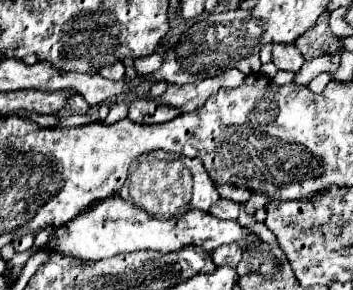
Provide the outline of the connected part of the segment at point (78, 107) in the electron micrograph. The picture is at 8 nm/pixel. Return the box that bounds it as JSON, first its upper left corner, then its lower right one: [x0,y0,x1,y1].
[70,94,90,114]

